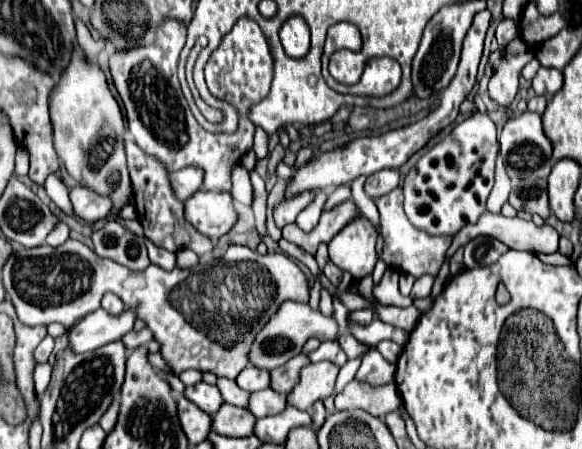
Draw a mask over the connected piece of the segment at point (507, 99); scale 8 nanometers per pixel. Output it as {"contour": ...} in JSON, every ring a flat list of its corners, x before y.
{"contour":[[521,39,511,41,505,47,505,57,499,61,497,71,493,73,489,81,489,97,501,105,509,107,515,99,517,87,519,87,519,71,525,63,533,59,533,51,521,43]]}

